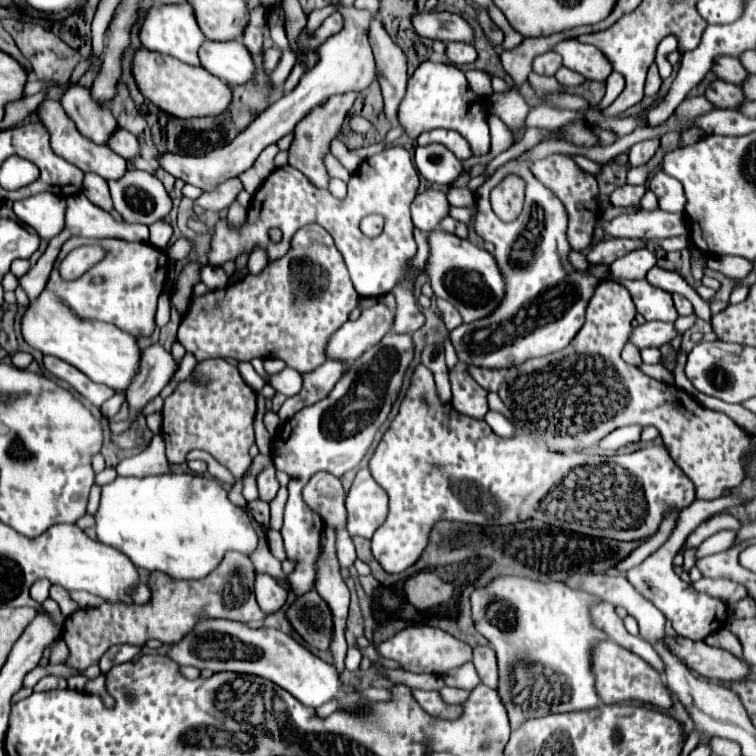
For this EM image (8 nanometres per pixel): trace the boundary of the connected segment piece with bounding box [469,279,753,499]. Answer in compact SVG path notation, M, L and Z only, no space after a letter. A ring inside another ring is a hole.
M603 279L597 285L587 305L585 325L563 351L557 351L547 357L529 359L525 365L519 365L513 369L469 367L469 371L483 389L497 391L501 401L511 409L513 417L525 423L531 435L539 439L541 443L545 443L549 451L553 453L587 449L591 445L597 445L611 431L625 425L641 425L641 427L655 425L673 461L695 483L697 499L717 499L723 493L737 487L745 479L745 463L753 447L751 435L743 427L739 427L733 419L729 419L725 413L711 411L703 407L701 403L697 403L697 399L685 393L683 389L661 383L645 375L641 369L625 363L621 359L621 349L627 343L629 331L633 331L633 325L631 325L633 319L635 319L635 307L633 307L629 291L611 279Z

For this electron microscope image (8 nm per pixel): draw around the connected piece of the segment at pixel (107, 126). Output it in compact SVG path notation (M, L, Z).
M69 83L61 97L61 105L85 137L89 137L93 143L107 145L107 139L115 131L117 121L107 107L101 107L101 103L91 97L89 87Z

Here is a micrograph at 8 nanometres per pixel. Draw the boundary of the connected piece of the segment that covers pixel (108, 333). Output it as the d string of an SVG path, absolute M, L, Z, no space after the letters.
M45 289L35 301L29 301L27 311L21 317L21 333L29 347L41 351L43 355L59 357L79 371L83 371L91 381L103 383L111 389L127 389L139 365L137 341L115 325L103 321L89 321L77 317L53 291Z

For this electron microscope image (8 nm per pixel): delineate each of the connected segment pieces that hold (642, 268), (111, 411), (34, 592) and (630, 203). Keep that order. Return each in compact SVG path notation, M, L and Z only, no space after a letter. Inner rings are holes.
M637 249L627 253L625 257L617 259L611 265L611 275L615 279L645 279L647 271L657 263L657 259L653 257L653 253L649 249Z
M113 395L111 399L107 399L107 401L103 403L103 407L101 407L101 413L103 413L103 417L111 419L113 415L117 415L117 411L119 411L121 403L123 403L123 397L121 397L121 395Z
M41 579L41 581L35 581L33 587L31 587L31 597L39 603L43 603L47 597L49 597L49 587L51 583L47 579Z
M623 185L611 193L611 203L615 207L639 207L639 201L645 191L647 191L645 185L639 185L639 187Z

